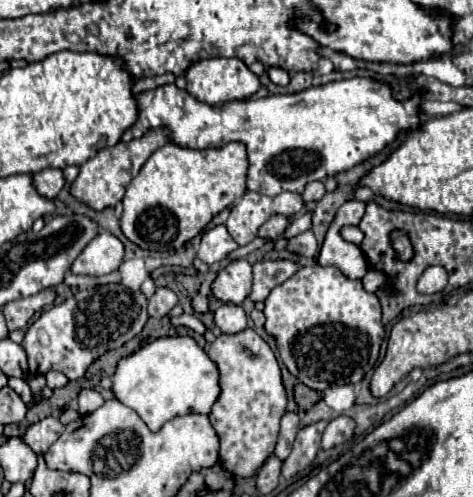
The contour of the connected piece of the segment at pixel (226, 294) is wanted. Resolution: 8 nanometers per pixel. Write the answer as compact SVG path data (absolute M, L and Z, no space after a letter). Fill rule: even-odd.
M244 258L230 262L218 272L210 288L216 300L224 304L242 304L242 300L252 290L252 266Z

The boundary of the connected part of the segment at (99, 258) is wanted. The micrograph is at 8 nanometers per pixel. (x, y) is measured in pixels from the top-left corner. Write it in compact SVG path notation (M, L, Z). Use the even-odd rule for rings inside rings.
M102 230L86 244L86 248L78 254L70 270L74 274L104 276L120 266L122 256L124 256L122 242L110 232Z

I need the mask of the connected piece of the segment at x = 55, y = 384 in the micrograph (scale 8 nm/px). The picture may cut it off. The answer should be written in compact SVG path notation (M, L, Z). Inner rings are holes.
M48 372L46 382L48 382L50 390L56 390L56 388L64 388L68 384L68 378L64 374L60 374L60 372Z

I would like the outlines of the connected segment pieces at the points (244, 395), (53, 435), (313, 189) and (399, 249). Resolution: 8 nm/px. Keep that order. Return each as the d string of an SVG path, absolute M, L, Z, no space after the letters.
M246 328L240 334L232 334L232 336L228 334L218 336L208 346L208 356L218 366L218 372L220 372L220 396L210 410L210 422L220 438L220 462L234 476L250 478L264 464L264 460L274 452L280 418L286 412L286 392L280 378L280 366L270 346L252 328Z
M48 416L36 424L32 424L24 436L22 436L22 442L26 442L38 456L46 454L48 448L58 440L58 436L64 432L64 424L54 418L54 416Z
M308 182L302 192L302 198L304 198L304 202L318 202L324 198L324 194L326 194L326 190L324 190L322 182Z
M394 230L394 232L390 234L390 240L392 240L392 248L394 248L398 260L410 262L410 260L414 258L414 248L412 248L412 242L410 242L410 238L408 238L406 232Z

